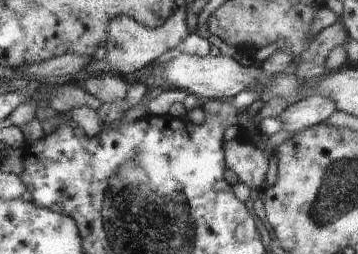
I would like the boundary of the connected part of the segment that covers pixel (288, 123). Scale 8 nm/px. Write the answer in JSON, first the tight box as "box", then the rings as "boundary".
{"box":[276,96,336,133],"boundary":[[[314,96],[294,102],[276,118],[282,121],[283,129],[294,133],[300,129],[322,124],[335,110],[336,106],[330,98]]]}

